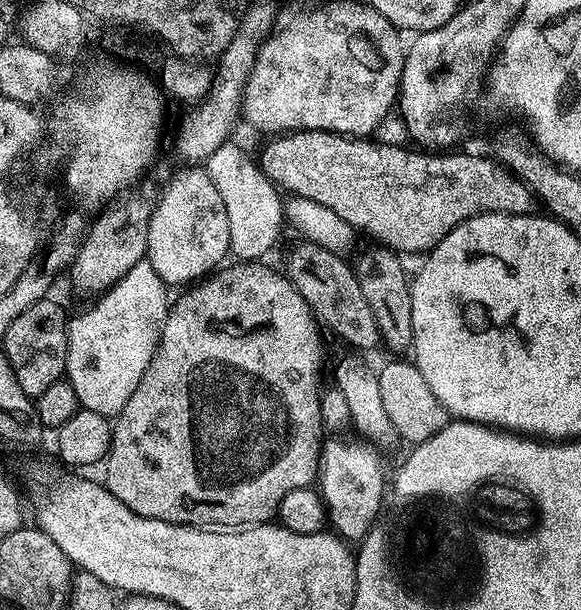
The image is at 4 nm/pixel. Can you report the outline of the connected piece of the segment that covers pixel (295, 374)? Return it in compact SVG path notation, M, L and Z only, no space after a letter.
M246 261L244 263L226 264L224 267L218 268L209 274L208 277L196 282L192 287L186 288L181 298L174 300L169 307L169 314L161 323L161 338L157 344L155 355L151 359L151 363L147 367L147 371L143 375L143 379L139 379L139 383L135 387L135 391L131 395L131 399L127 399L127 403L123 407L123 411L118 413L113 426L113 441L109 445L109 453L105 456L103 468L105 468L105 477L103 476L103 484L106 489L111 491L111 495L115 495L115 499L119 499L119 503L127 503L127 507L131 507L131 511L135 511L139 515L143 515L147 519L159 519L167 523L175 523L176 525L195 525L198 527L248 527L251 525L264 525L272 522L277 515L277 508L283 503L283 495L287 495L287 491L295 491L312 486L318 480L319 470L321 467L321 450L323 448L323 436L321 437L321 377L317 372L321 369L321 333L322 326L319 324L317 317L313 314L313 308L310 307L303 299L303 295L299 295L299 291L291 282L284 272L268 269L265 263L254 261Z

